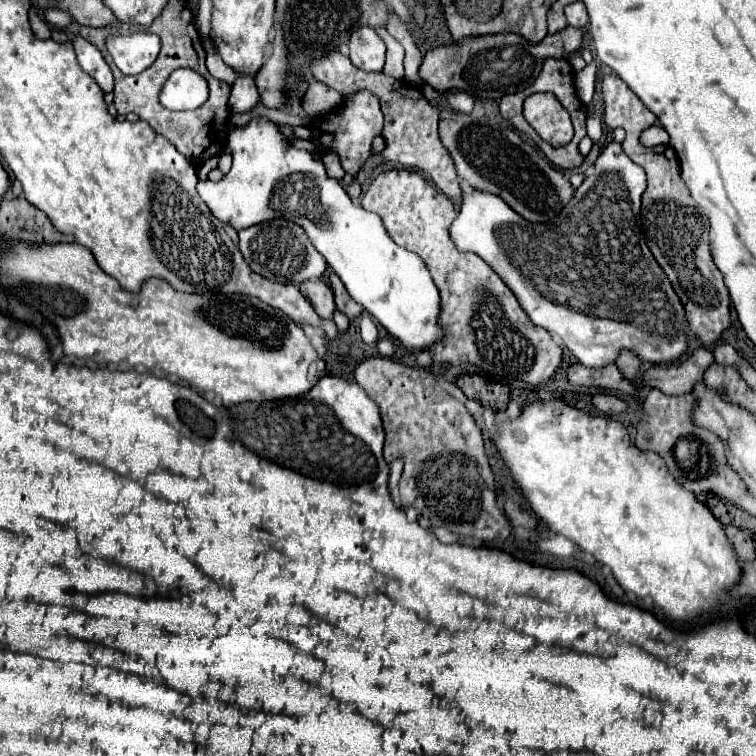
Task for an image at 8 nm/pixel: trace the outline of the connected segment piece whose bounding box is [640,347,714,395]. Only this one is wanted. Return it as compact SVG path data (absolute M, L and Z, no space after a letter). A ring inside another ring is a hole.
M698 347L688 359L678 365L650 367L640 381L640 387L656 387L666 395L690 393L694 383L702 381L702 375L712 361L712 353L706 347Z

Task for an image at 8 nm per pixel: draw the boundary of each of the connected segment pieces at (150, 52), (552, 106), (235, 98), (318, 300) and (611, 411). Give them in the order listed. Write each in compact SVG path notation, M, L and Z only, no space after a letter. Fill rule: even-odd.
M132 33L126 37L110 37L108 51L116 67L124 75L138 75L148 69L160 51L160 39L152 33Z
M534 93L524 101L524 115L536 133L554 147L566 145L574 131L568 111L554 93Z
M238 73L236 81L232 83L230 93L230 111L232 113L246 113L259 101L258 89L254 85L252 75Z
M302 281L300 283L300 291L302 295L310 301L312 309L322 317L322 319L330 319L334 313L334 293L330 291L330 287L322 281Z
M596 393L592 397L592 403L606 415L618 415L626 409L626 403L622 399L618 399L616 395L608 395L608 393Z

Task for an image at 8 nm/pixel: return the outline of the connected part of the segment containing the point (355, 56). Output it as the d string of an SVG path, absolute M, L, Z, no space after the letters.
M360 27L350 37L350 61L362 71L384 69L386 45L372 27Z

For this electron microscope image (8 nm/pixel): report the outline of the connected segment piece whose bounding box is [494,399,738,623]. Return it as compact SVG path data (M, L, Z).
M558 399L552 401L534 401L528 403L522 409L522 415L516 419L508 419L498 423L496 427L496 437L494 437L496 449L502 455L506 467L510 469L514 481L518 483L518 487L522 489L522 495L526 497L530 509L534 515L538 515L550 531L560 533L564 537L568 537L570 541L574 541L584 553L590 553L598 563L608 565L612 569L614 579L620 583L620 587L624 591L632 591L636 597L652 597L654 603L666 613L666 617L670 617L672 621L692 621L696 619L696 615L704 615L704 617L712 617L712 613L718 611L720 607L720 593L726 591L726 587L730 587L730 583L734 583L734 579L738 579L738 557L734 555L734 551L730 551L730 541L724 535L724 529L720 525L720 521L714 519L714 515L710 513L710 509L706 505L702 505L696 495L692 491L686 491L666 469L664 461L660 455L652 453L652 451L642 451L638 449L632 441L630 435L626 431L626 427L620 421L614 421L608 417L592 417L590 413L570 407Z

